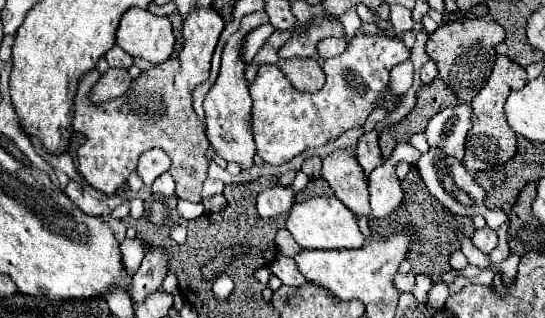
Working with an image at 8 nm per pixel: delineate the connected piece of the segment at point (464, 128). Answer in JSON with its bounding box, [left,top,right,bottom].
[425,104,473,158]

